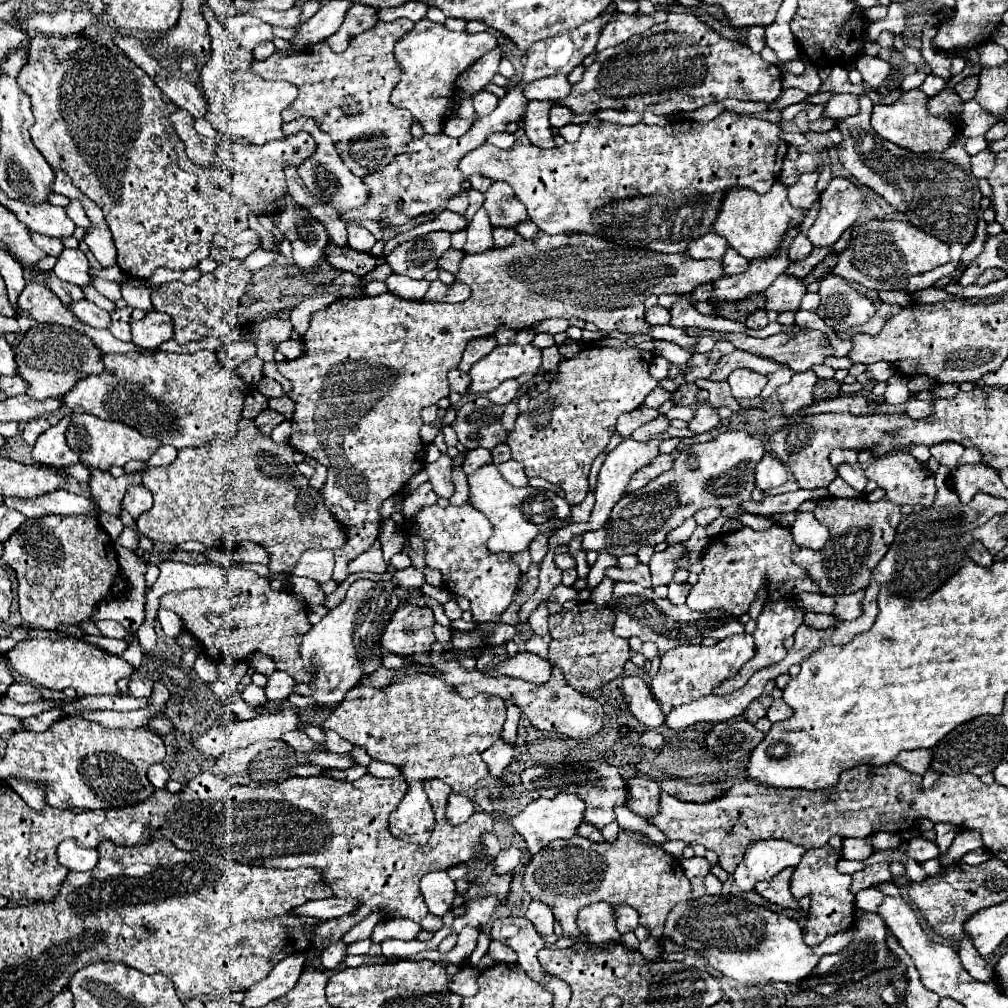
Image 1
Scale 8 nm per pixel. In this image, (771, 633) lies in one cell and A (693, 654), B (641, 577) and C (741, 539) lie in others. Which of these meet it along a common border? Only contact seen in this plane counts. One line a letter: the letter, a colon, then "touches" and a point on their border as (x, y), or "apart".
A: touches (740, 667)
B: apart
C: touches (774, 603)

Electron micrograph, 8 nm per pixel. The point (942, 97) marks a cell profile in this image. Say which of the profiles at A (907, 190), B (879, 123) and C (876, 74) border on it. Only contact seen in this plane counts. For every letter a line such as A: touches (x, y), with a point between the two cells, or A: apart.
A: touches (962, 110)
B: touches (936, 115)
C: apart

